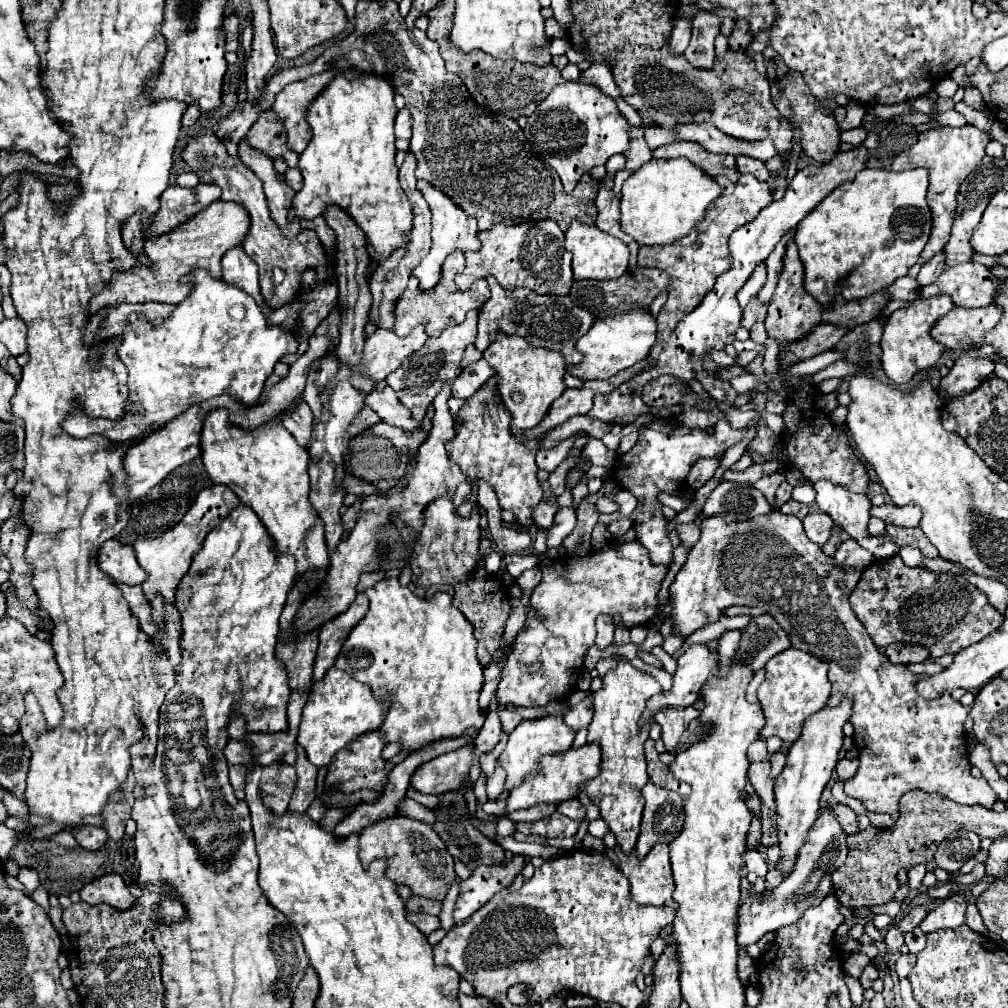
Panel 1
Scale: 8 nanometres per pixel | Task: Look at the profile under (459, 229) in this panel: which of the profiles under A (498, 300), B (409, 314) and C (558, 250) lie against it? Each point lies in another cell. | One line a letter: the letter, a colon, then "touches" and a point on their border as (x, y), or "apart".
A: apart
B: touches (440, 272)
C: touches (479, 242)

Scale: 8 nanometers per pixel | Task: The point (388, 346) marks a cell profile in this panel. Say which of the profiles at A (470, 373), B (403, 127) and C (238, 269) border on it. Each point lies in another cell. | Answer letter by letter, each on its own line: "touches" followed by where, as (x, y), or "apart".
A: apart
B: apart
C: apart

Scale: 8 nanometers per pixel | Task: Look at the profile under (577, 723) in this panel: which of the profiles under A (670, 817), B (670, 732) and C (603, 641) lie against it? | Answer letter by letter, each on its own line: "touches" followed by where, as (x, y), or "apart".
A: apart
B: apart
C: apart

